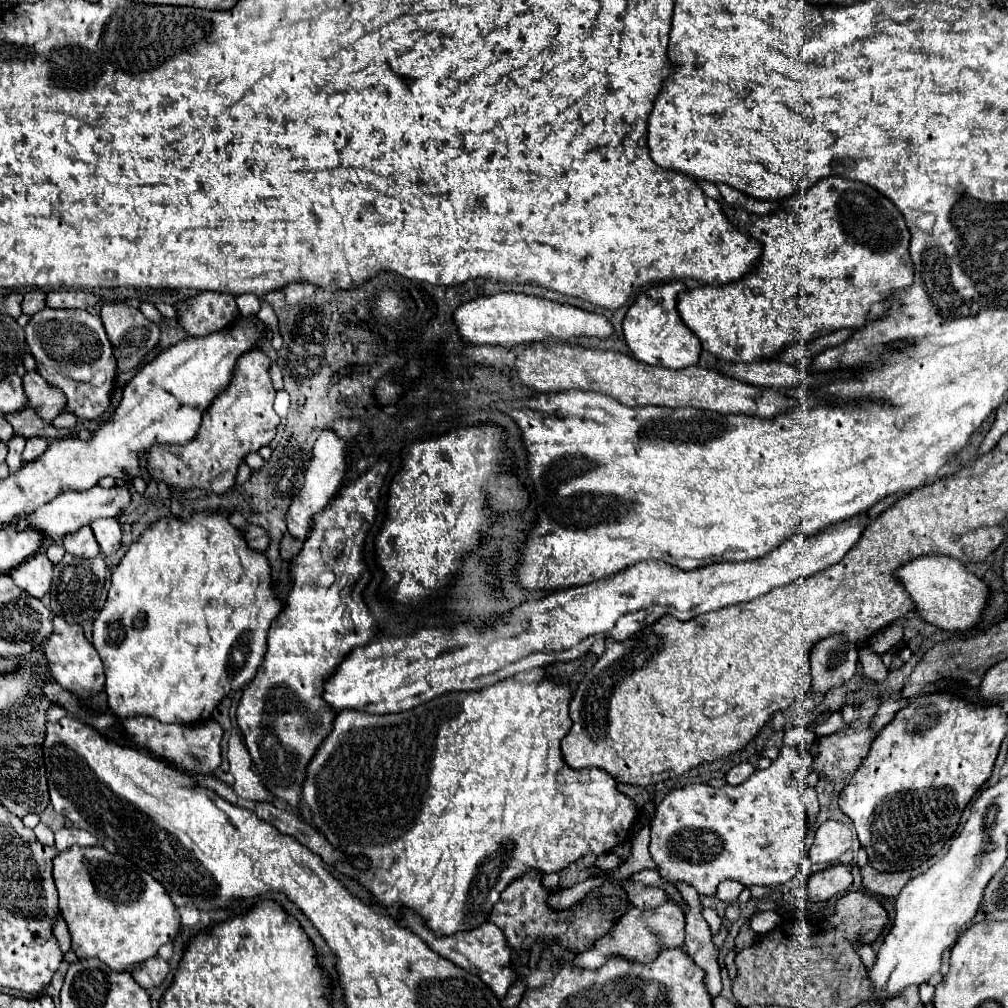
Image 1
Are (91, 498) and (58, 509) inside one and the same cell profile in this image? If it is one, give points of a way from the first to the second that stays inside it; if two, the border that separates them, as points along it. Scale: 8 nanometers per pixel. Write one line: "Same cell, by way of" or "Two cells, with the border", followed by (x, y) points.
Same cell, by way of (75, 507)

